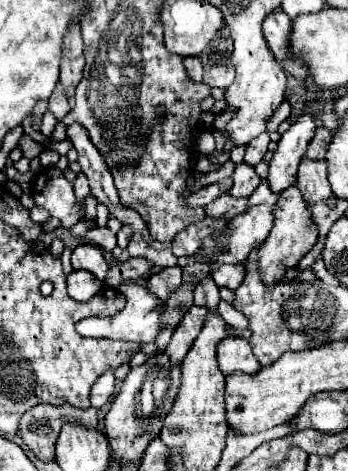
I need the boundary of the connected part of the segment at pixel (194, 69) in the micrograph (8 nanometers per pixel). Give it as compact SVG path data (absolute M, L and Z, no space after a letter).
M184 57L184 67L186 67L188 77L190 77L192 81L196 81L196 83L200 83L200 81L202 81L204 69L202 69L200 59L196 59L196 57Z

